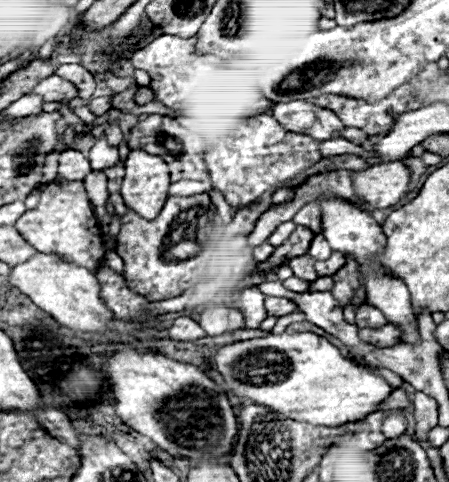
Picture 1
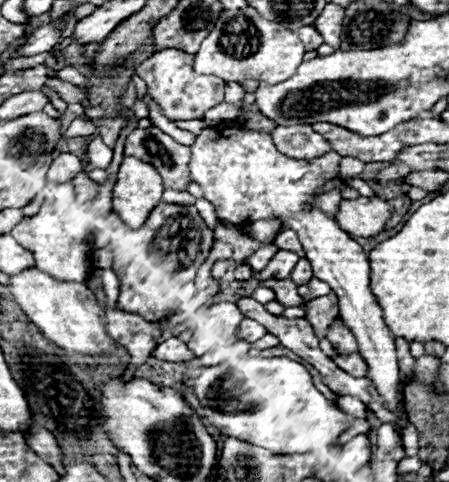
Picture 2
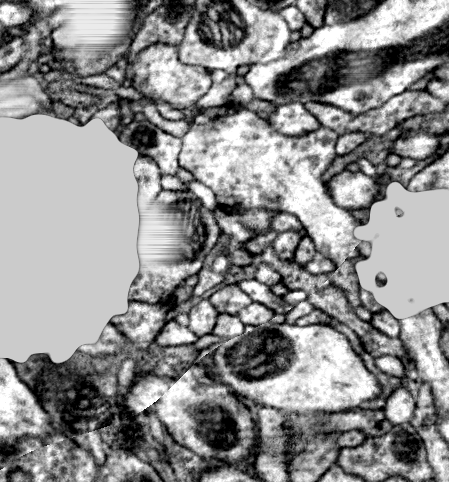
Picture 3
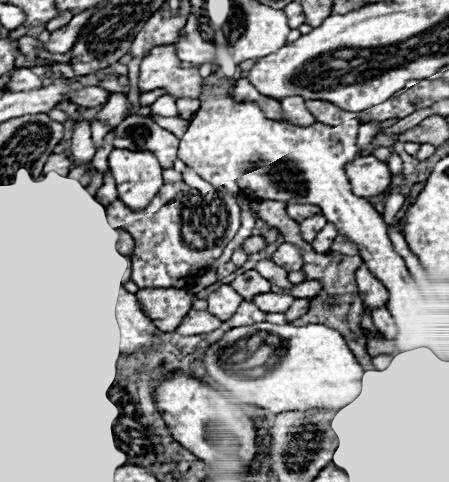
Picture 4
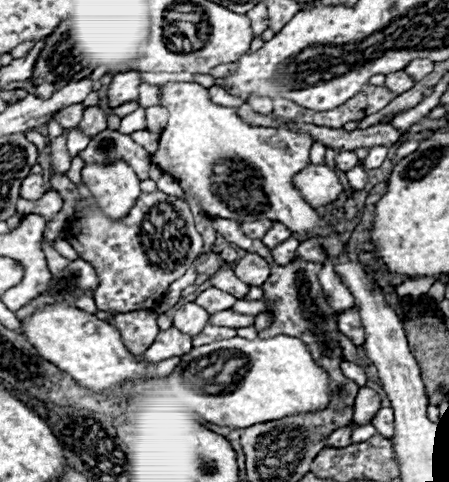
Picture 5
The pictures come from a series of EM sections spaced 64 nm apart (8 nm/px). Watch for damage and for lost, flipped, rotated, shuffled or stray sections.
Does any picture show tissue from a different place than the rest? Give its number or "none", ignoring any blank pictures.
none

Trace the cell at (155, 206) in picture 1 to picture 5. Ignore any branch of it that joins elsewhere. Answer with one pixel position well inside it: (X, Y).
(115, 186)

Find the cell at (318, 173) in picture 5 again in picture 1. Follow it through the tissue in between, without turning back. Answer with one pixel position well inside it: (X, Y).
(382, 185)

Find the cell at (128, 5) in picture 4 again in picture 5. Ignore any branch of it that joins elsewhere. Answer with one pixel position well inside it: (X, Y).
(74, 50)

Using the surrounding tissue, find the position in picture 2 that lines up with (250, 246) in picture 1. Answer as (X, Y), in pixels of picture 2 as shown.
(234, 266)

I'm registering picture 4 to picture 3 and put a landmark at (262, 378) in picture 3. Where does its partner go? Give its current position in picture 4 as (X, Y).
(260, 380)

